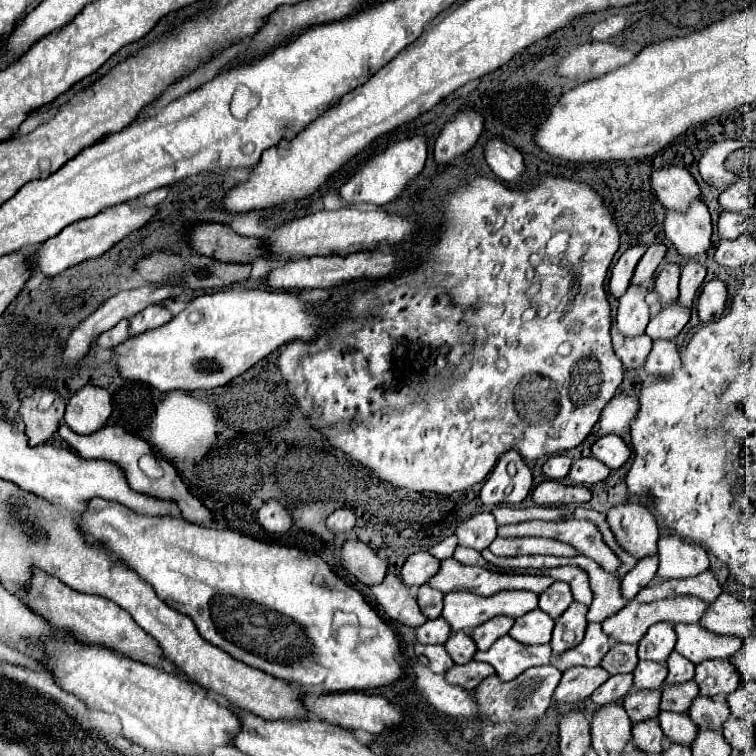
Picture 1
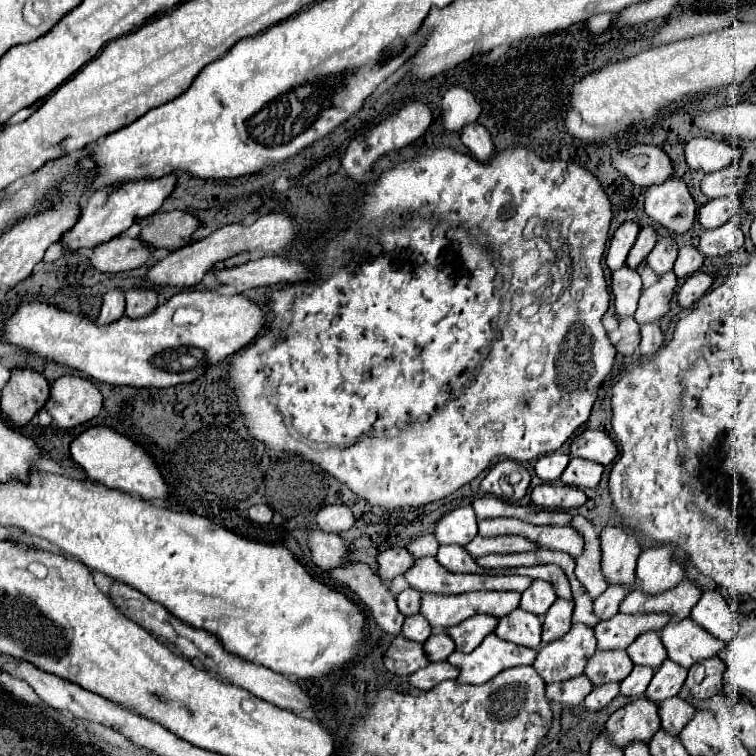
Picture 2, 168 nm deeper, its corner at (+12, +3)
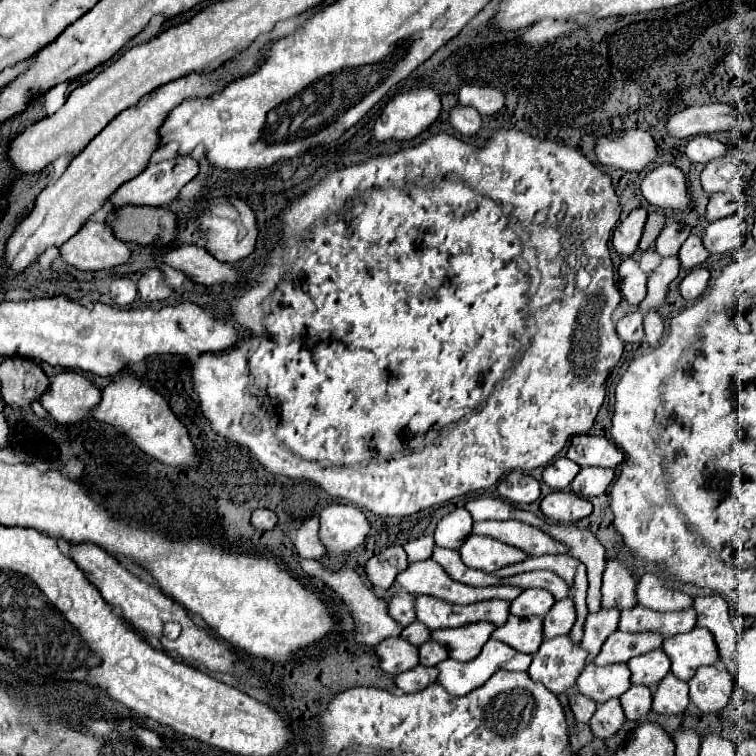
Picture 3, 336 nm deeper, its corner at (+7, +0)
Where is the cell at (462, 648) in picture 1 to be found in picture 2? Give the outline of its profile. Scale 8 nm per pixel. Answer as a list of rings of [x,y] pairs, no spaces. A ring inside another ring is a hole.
[[[446,631],[430,635],[428,641],[424,643],[424,651],[426,651],[426,655],[428,655],[430,661],[446,661],[448,655],[454,649],[456,649],[456,645],[454,645],[454,641],[450,639],[450,635]]]

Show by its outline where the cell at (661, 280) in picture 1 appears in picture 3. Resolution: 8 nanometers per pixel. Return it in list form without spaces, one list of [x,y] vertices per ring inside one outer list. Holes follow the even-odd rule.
[[[669,222],[659,238],[655,240],[655,248],[661,256],[675,256],[681,248],[681,244],[687,240],[687,236],[691,234],[691,230],[685,226],[685,224],[679,224],[679,222]]]

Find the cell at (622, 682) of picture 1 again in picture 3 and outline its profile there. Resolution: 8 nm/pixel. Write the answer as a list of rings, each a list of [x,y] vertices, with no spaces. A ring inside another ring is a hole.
[[[611,698],[605,704],[597,706],[597,712],[593,714],[589,726],[591,726],[591,732],[595,738],[607,740],[621,730],[623,722],[625,722],[625,716],[623,716],[621,704],[617,698]]]

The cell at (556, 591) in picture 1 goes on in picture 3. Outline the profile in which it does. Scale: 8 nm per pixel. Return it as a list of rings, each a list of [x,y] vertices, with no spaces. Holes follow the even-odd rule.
[[[529,588],[523,590],[513,602],[509,612],[513,616],[539,616],[543,618],[547,614],[547,610],[551,610],[551,606],[555,604],[553,594],[549,594],[547,590],[537,590],[537,588]]]

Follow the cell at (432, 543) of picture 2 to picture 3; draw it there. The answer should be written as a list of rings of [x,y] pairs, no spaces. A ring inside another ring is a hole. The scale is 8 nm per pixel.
[[[421,536],[421,538],[417,538],[417,540],[407,542],[403,548],[405,548],[407,556],[409,556],[409,562],[419,562],[419,560],[431,558],[433,546],[435,546],[435,542],[433,542],[431,536]]]

